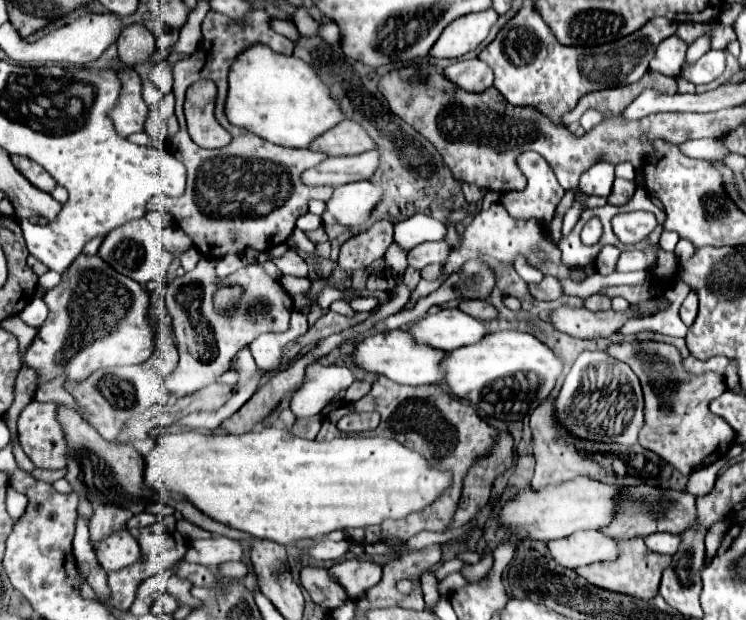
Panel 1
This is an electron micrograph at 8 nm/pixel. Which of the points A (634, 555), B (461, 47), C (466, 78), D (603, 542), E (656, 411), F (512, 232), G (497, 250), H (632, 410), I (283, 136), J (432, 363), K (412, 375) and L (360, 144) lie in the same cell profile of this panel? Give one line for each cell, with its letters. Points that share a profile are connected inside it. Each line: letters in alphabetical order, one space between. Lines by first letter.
A
B
C
D
E
F G
H
I
J K
L

